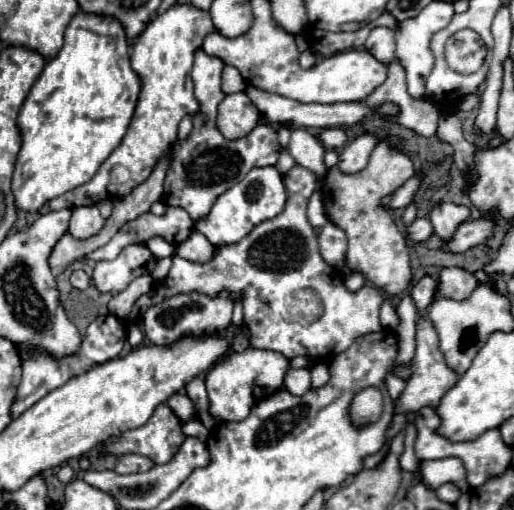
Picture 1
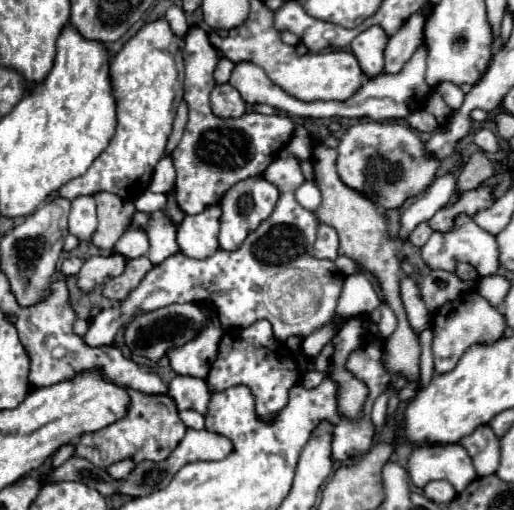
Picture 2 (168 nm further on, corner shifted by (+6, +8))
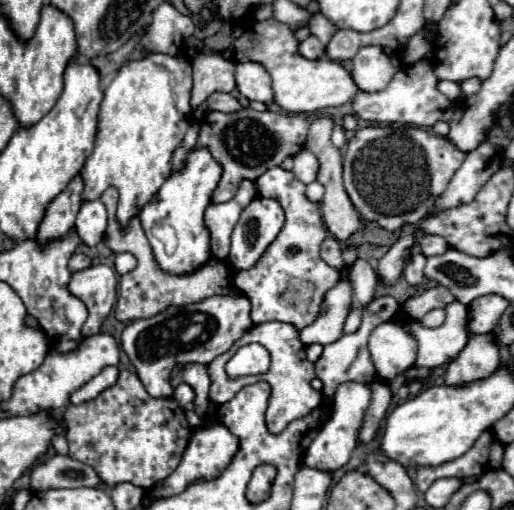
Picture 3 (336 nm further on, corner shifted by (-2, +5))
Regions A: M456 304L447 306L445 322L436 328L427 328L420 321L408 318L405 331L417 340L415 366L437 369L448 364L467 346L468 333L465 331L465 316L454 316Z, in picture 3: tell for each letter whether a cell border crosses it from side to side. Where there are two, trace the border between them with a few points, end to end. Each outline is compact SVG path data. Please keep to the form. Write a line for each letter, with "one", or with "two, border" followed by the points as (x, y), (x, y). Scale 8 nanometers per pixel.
A: one

